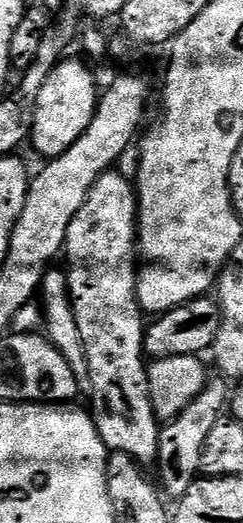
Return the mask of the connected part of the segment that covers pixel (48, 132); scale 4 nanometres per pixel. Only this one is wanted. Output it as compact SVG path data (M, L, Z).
M61 60L56 63L38 96L36 105L36 119L30 140L48 160L62 156L62 152L70 149L78 140L78 136L86 132L90 120L96 114L98 89L96 90L96 78L87 66L89 63L68 61Z

